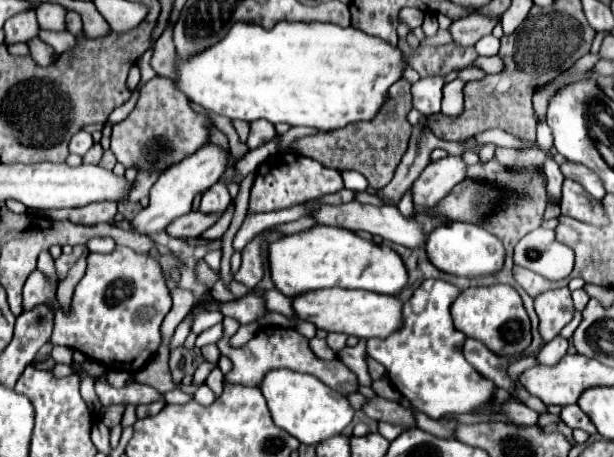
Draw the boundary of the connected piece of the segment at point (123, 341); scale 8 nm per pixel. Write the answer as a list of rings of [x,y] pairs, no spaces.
[[[123,246],[109,254],[89,254],[87,272],[75,286],[69,310],[57,300],[57,284],[35,270],[23,288],[23,310],[43,302],[55,316],[51,334],[55,346],[79,350],[109,370],[123,372],[137,372],[155,356],[161,346],[161,322],[171,310],[171,294],[159,262],[149,254],[137,254]]]

